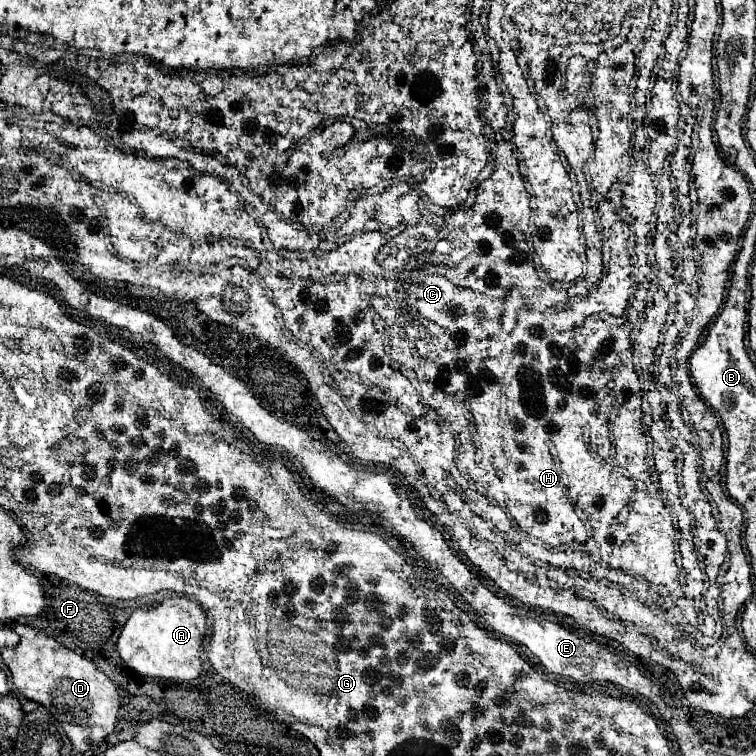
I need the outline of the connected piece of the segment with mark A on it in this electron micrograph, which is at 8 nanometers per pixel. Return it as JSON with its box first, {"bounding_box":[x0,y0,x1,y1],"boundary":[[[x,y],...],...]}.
{"bounding_box":[118,598,206,682],"boundary":[[[168,598],[158,608],[134,614],[122,628],[118,638],[118,652],[122,660],[144,676],[164,678],[170,682],[189,682],[202,670],[202,636],[206,634],[206,614],[188,598]]]}

